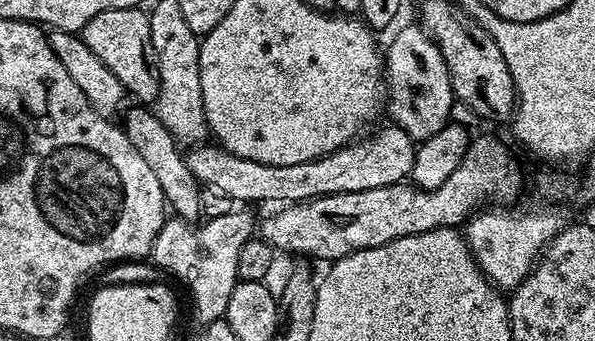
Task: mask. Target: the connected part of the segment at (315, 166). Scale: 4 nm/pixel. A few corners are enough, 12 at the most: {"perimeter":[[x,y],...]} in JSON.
{"perimeter":[[390,123],[308,163],[217,143],[185,159],[235,203],[313,201],[397,185],[416,142]]}

